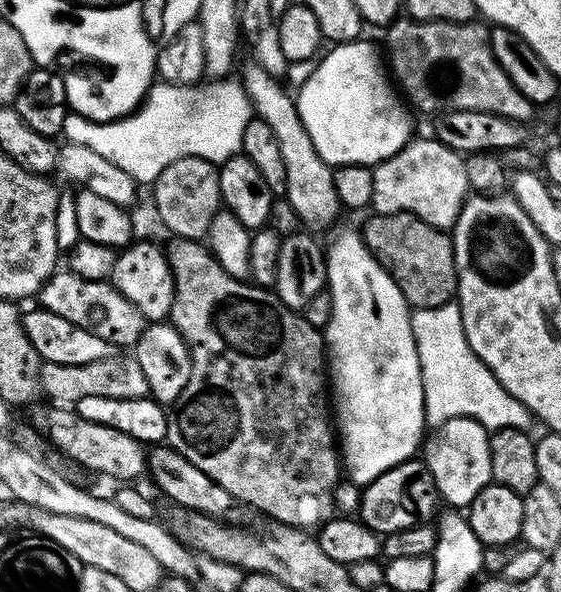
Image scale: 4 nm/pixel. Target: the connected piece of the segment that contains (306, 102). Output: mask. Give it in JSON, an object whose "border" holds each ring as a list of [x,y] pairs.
{"border":[[[365,41],[334,45],[330,49],[333,51],[322,62],[320,59],[316,63],[316,69],[295,94],[299,120],[303,122],[315,152],[319,152],[321,159],[334,168],[372,168],[383,159],[398,154],[414,133],[409,114],[405,111],[406,103],[399,97],[383,65],[382,55],[380,58],[376,48]]]}

